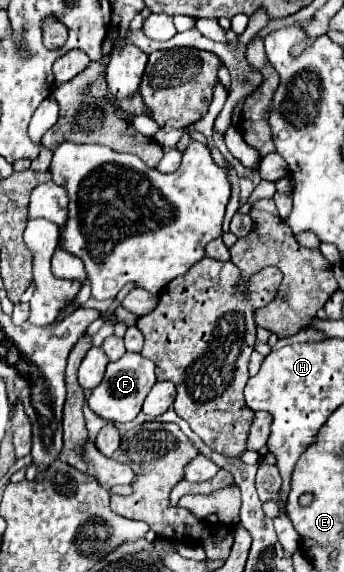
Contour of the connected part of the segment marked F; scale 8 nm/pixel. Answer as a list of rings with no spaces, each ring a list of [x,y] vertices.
[[[127,352],[117,362],[109,362],[103,382],[93,390],[91,398],[87,400],[89,408],[109,422],[129,422],[141,412],[141,404],[155,382],[157,378],[155,378],[153,362],[137,352]]]

